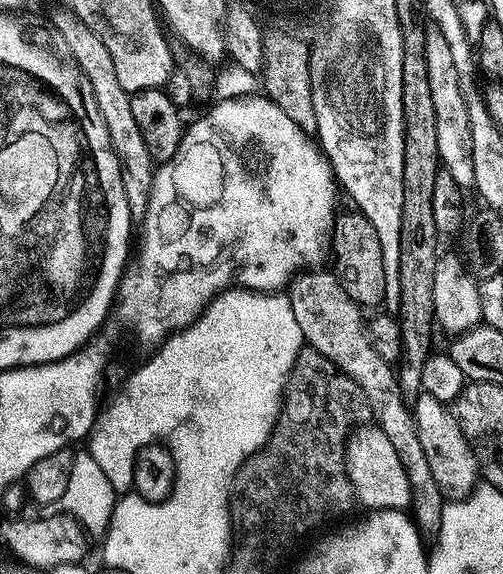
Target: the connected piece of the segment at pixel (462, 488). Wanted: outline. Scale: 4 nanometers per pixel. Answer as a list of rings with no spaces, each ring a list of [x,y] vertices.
[[[424,392],[418,393],[416,398],[417,403],[414,401],[411,409],[419,432],[419,444],[423,444],[423,456],[427,456],[431,476],[435,476],[435,484],[441,490],[442,498],[451,502],[463,500],[479,485],[477,453],[471,448],[467,436],[463,436],[463,428],[459,428],[457,418],[446,403]]]

